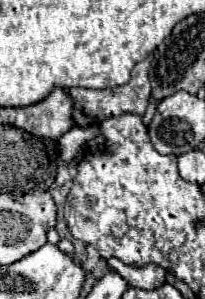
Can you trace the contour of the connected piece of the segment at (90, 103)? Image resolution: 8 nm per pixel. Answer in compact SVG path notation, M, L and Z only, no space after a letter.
M152 56L146 60L138 62L132 70L132 78L124 86L114 86L114 88L104 88L104 90L86 90L86 88L70 88L68 94L74 98L74 120L78 126L94 126L104 122L106 118L132 112L132 114L144 114L150 98L150 80L148 80L148 68L150 68Z

